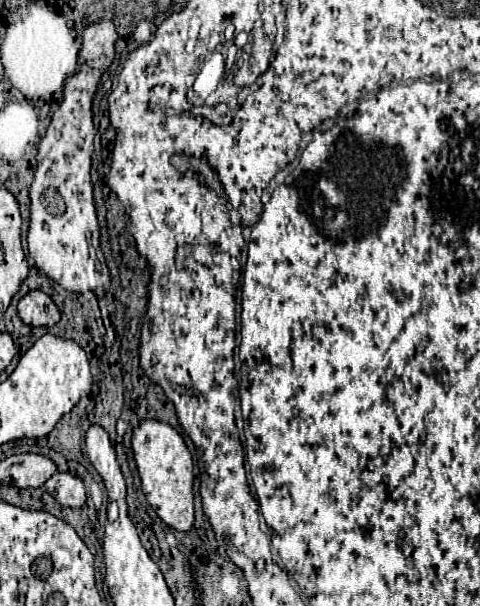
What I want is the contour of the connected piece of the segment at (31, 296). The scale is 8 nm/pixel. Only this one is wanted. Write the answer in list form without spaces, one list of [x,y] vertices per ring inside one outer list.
[[[40,289],[26,293],[18,301],[18,315],[26,325],[32,325],[32,327],[36,327],[36,325],[52,327],[52,325],[56,325],[60,321],[58,307]]]

